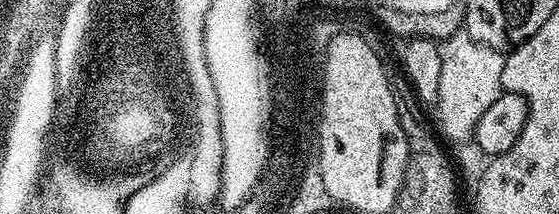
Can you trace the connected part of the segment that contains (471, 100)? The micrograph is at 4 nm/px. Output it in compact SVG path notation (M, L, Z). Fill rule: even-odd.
M466 31L439 44L441 52L441 90L439 91L439 124L451 140L470 141L477 122L500 94L499 70L505 56L489 46L479 44Z

